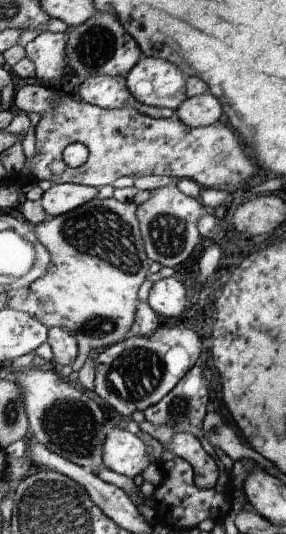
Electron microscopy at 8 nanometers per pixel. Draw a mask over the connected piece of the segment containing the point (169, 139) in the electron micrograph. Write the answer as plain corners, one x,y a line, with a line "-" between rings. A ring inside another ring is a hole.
62,95
56,108
47,114
42,114
35,130
35,154
27,156
25,166
30,167
32,175
36,179
51,181
53,184
73,183
92,187
104,187
114,183
118,177
124,175
133,178
142,175
168,175
175,181
184,179
194,180
199,183
202,190
206,189
225,189
230,185
236,185
250,177
254,173
254,163
246,155
240,139
236,137
234,129
228,125
217,121
209,126
188,128
180,120
170,118
153,118
144,115
136,108
116,108
113,110
104,109
84,100
77,101
74,98
-
71,143
84,143
89,151
88,161
71,168
62,161
63,151

